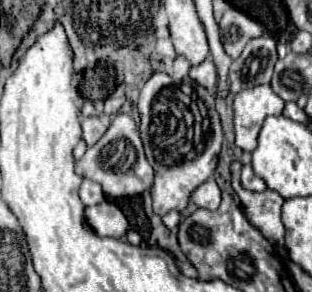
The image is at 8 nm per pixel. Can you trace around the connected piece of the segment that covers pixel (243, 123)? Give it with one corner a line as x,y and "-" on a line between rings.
270,84
254,86
240,90
234,96
234,134
236,146
244,152
252,152
256,148
256,138
262,128
262,122
270,114
282,114
284,102
278,94
272,92

